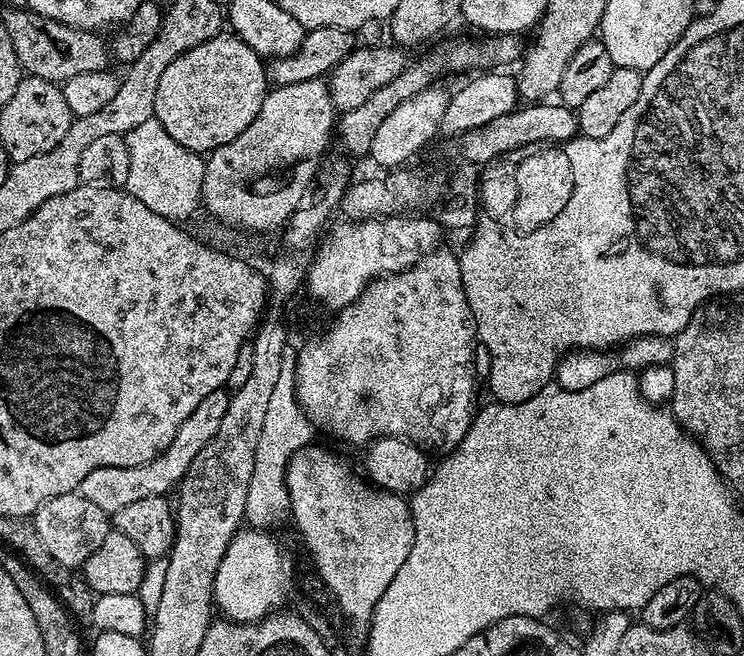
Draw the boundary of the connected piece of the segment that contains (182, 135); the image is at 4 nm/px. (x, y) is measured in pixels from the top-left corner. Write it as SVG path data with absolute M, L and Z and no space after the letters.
M221 34L186 50L166 66L154 98L154 118L186 150L210 154L218 146L234 142L258 118L269 91L270 72L265 57L250 50L239 36Z

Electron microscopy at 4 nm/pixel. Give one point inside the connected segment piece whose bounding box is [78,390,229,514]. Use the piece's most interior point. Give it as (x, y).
(110, 487)

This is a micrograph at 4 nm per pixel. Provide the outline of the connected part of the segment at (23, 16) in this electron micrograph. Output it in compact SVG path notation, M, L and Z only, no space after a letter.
M5 7L3 12L2 22L6 26L6 34L10 34L14 54L18 54L20 67L27 75L63 82L78 74L109 71L110 48L106 40L104 42L100 37L103 35L54 22L27 7Z

